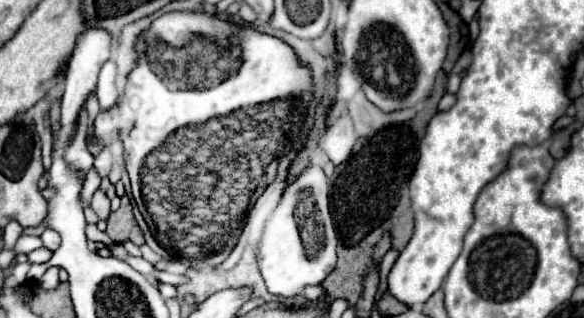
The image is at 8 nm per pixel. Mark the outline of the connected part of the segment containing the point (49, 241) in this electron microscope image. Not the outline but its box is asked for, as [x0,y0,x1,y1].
[40,229,61,251]

